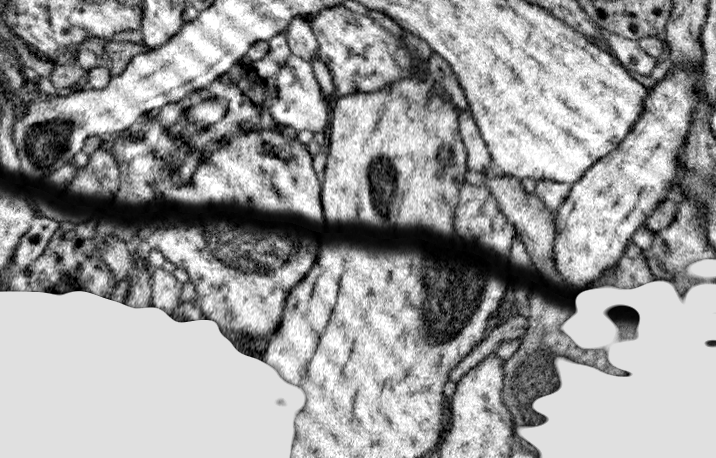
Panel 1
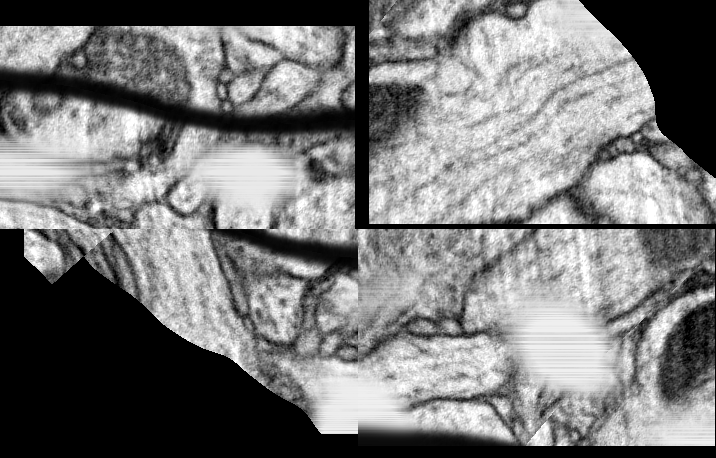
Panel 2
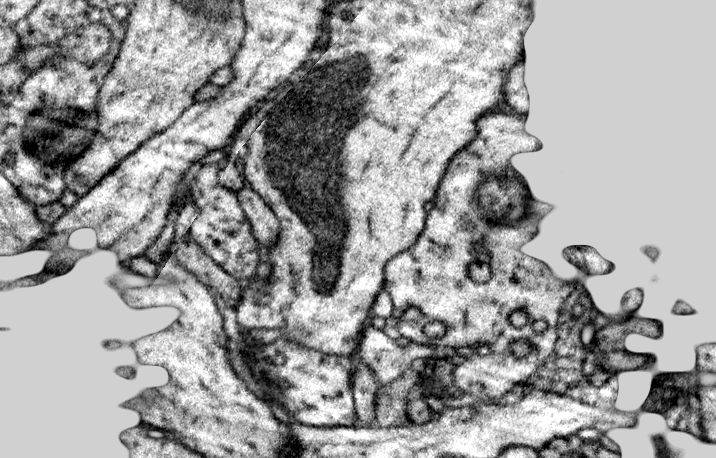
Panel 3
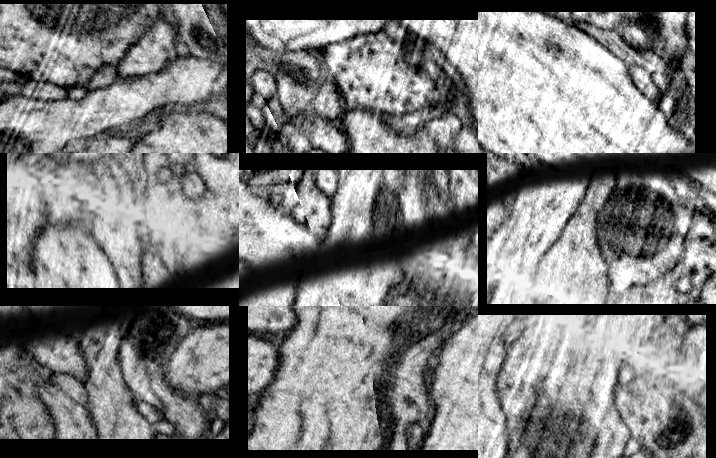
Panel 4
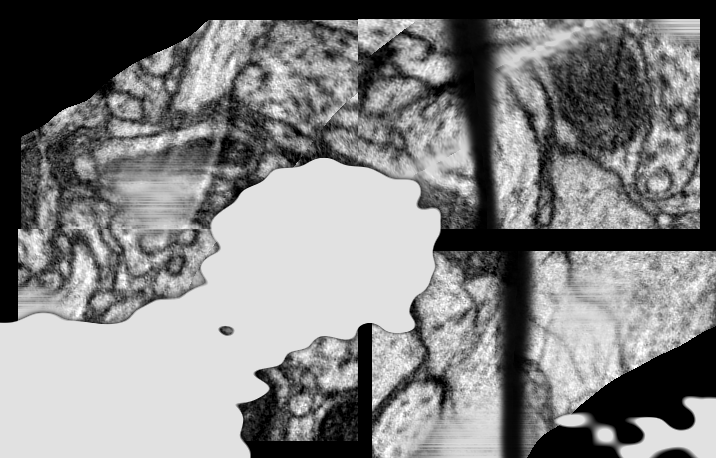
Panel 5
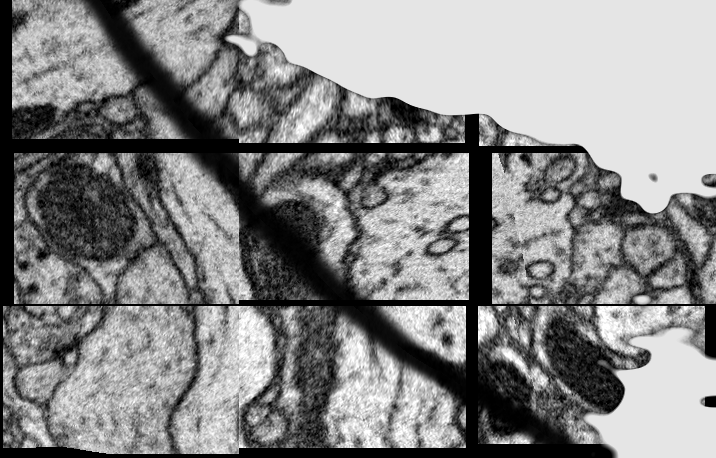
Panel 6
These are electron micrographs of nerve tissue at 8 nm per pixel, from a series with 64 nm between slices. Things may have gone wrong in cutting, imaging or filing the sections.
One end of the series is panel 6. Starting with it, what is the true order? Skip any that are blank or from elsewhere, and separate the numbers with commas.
6, 5, 4, 3, 1, 2

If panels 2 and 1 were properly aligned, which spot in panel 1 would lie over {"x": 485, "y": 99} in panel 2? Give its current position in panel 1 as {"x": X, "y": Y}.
{"x": 385, "y": 382}

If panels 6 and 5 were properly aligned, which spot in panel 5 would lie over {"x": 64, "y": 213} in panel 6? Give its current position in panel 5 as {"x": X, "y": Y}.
{"x": 616, "y": 79}

